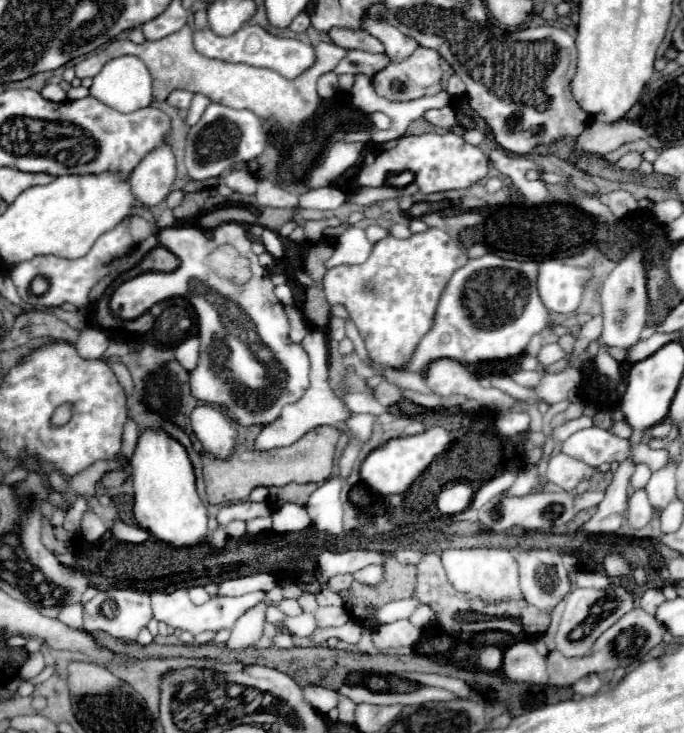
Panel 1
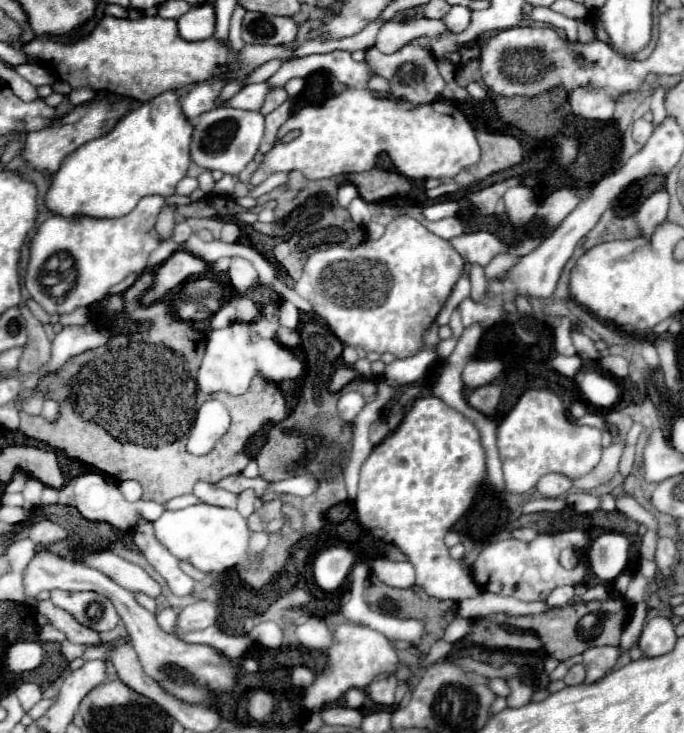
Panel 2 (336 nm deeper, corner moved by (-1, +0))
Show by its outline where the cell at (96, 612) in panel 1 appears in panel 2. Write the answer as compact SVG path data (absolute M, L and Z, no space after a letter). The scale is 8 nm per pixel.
M53 589L51 601L57 607L69 611L81 625L91 627L95 631L111 631L119 623L119 615L113 603L107 597L93 591L71 593L71 591Z

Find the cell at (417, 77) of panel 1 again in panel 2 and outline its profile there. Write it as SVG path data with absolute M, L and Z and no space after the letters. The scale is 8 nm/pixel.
M375 47L367 49L367 63L373 71L373 75L381 75L383 79L389 81L389 93L387 97L389 99L395 99L395 101L403 101L403 103L413 103L413 105L425 105L425 103L431 103L439 97L439 93L443 91L445 87L445 81L441 79L439 71L437 71L437 61L435 57L421 49L421 47L403 47L391 55L385 55L385 53L379 53Z

